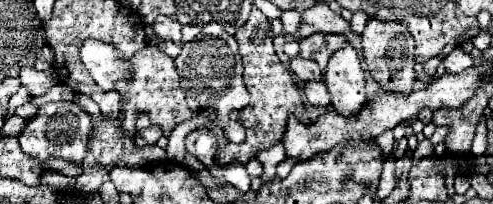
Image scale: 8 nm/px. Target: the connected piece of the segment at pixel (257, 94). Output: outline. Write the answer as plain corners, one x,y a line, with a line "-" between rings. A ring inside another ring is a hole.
249,22
237,30
235,34
239,42
239,52
243,58
243,80
251,94
251,102
247,108
239,112
241,124
247,128
247,138
241,144
229,144
229,160
227,162
239,162
247,164
249,160
257,158
257,150
267,150
269,146
277,144
281,138
281,132
285,132
285,124
291,114
295,114
303,124
309,124
311,118
305,114
305,102
299,94
299,88
293,84
291,74
287,66
283,66
273,50
273,32
269,24
263,26
251,26

